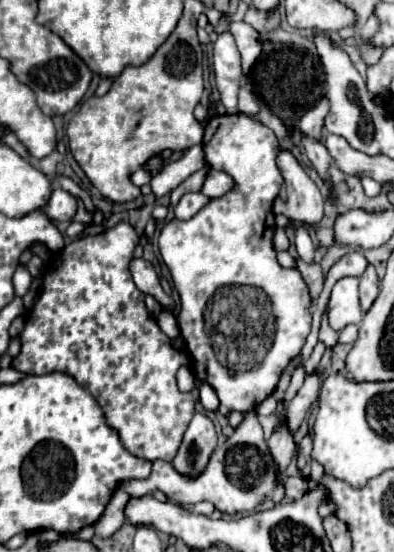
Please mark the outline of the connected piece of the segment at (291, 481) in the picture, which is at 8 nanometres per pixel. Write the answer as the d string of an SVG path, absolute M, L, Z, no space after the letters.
M285 478L283 480L287 496L293 500L299 500L299 496L303 496L303 492L307 490L307 480L305 478Z

